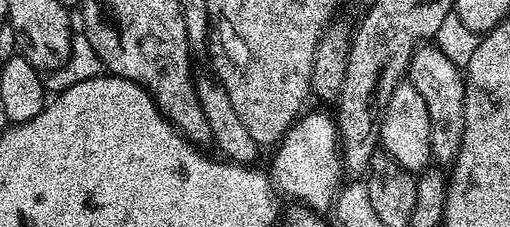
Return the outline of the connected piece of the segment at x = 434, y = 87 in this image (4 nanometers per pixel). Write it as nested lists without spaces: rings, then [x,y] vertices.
[[[436,45],[418,46],[413,55],[411,75],[423,93],[431,121],[433,159],[438,164],[449,165],[457,158],[463,135],[463,109],[465,108],[465,80],[462,68],[457,67]]]

